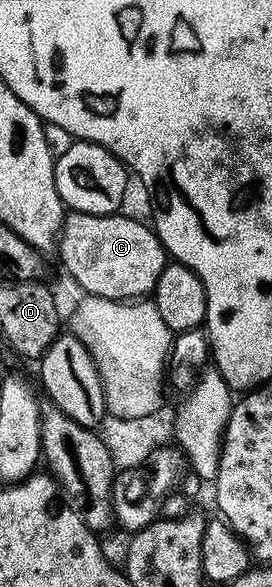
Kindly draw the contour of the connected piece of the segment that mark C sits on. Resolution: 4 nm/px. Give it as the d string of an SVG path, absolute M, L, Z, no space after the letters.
M70 210L61 226L59 252L65 271L82 287L85 295L98 295L104 299L133 301L146 296L159 281L167 262L167 252L148 222L140 223L124 213L92 215L87 212Z

